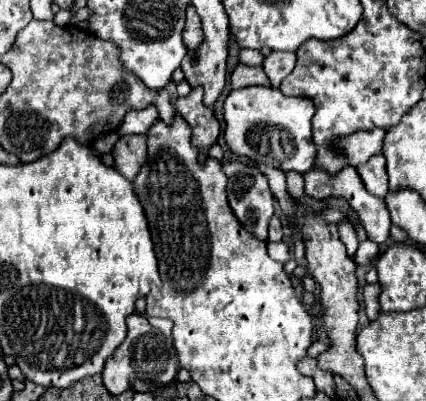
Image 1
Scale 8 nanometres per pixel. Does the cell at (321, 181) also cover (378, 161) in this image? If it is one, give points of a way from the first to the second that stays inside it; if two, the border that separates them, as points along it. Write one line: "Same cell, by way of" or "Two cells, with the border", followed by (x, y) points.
Two cells, with the border (356, 167), (368, 192), (384, 199)

